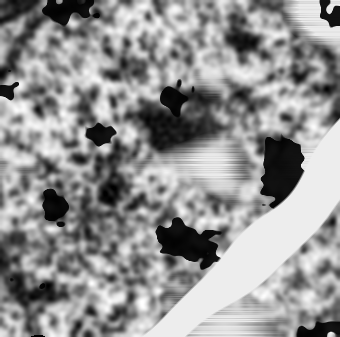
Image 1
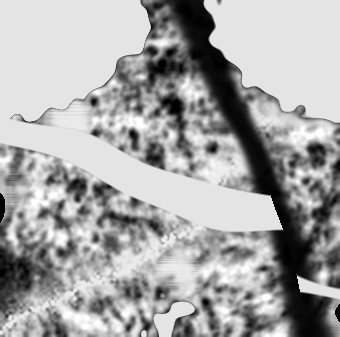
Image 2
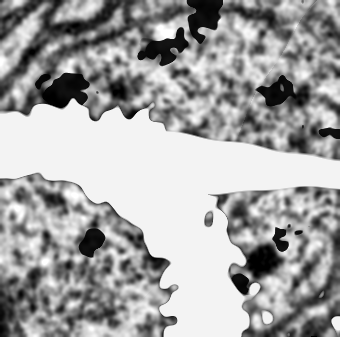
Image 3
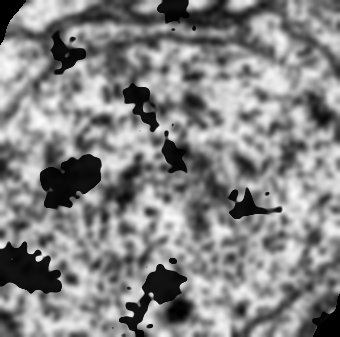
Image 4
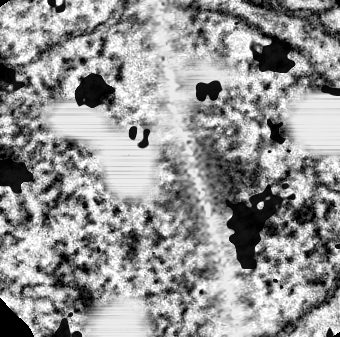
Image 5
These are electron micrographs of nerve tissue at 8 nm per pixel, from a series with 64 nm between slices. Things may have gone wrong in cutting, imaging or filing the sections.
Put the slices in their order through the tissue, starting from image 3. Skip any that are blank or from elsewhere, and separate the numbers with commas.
3, 2, 4, 1, 5

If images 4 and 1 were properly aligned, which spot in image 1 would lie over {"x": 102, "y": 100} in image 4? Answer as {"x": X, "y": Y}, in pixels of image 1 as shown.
{"x": 45, "y": 121}

